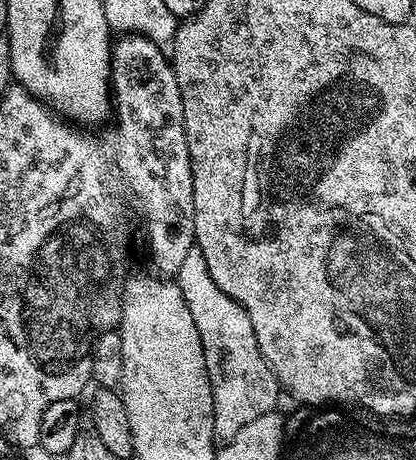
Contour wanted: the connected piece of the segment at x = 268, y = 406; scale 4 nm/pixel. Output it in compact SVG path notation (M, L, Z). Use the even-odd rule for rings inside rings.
M194 248L187 252L183 264L175 271L175 281L181 290L195 328L199 328L199 340L203 344L207 372L213 389L213 437L224 444L232 440L239 428L251 424L251 420L278 409L279 383L255 338L251 316L227 294L207 272L207 260Z

